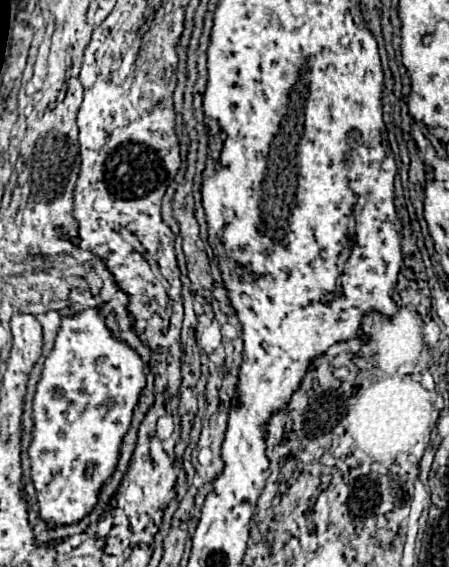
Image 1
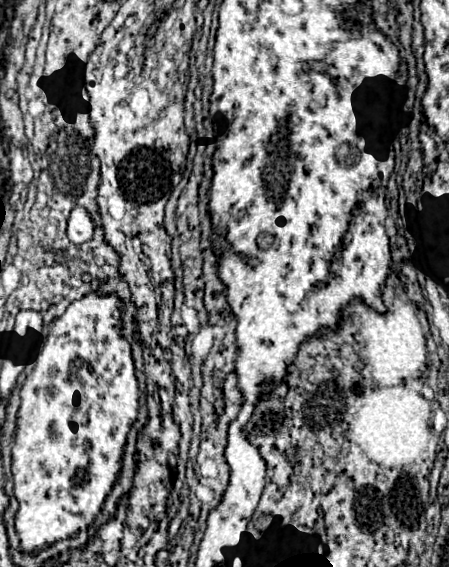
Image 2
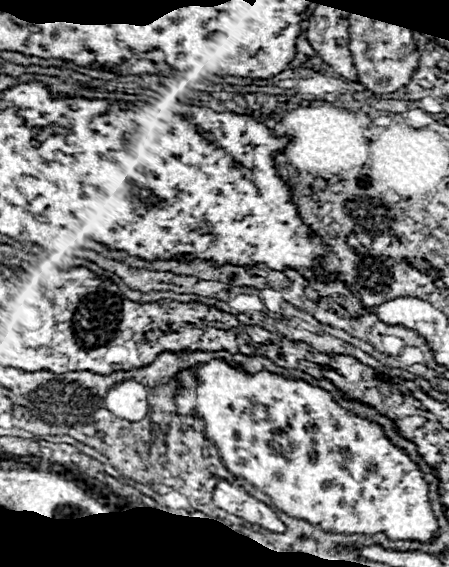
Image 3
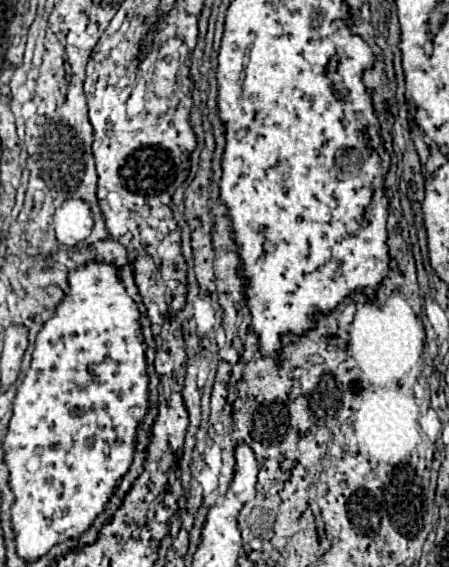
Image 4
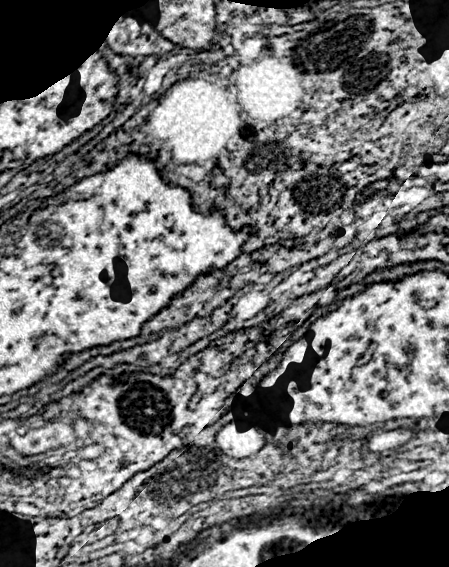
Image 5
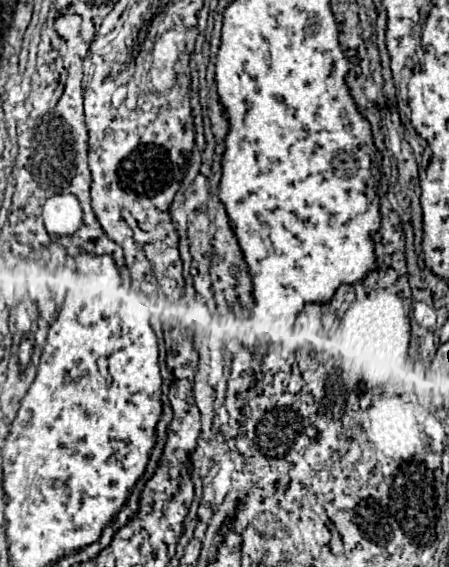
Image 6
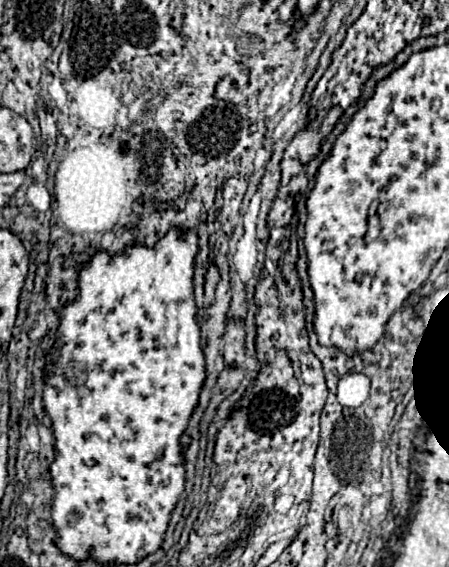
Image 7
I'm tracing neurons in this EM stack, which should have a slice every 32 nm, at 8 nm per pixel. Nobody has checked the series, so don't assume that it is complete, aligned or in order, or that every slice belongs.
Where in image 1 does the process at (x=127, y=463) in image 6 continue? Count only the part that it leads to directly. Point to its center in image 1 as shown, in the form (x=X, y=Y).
(x=86, y=403)

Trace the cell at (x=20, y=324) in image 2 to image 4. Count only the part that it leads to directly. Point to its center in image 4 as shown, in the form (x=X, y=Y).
(x=17, y=337)

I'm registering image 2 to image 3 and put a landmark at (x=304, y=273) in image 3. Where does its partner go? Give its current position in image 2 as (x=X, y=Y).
(x=243, y=361)

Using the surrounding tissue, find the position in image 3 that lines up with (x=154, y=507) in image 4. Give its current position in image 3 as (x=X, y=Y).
(x=425, y=410)

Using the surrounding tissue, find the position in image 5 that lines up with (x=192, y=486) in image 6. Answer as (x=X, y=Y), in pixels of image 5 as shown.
(x=428, y=218)

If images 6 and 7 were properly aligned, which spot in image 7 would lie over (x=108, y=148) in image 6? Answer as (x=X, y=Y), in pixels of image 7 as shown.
(x=301, y=438)

